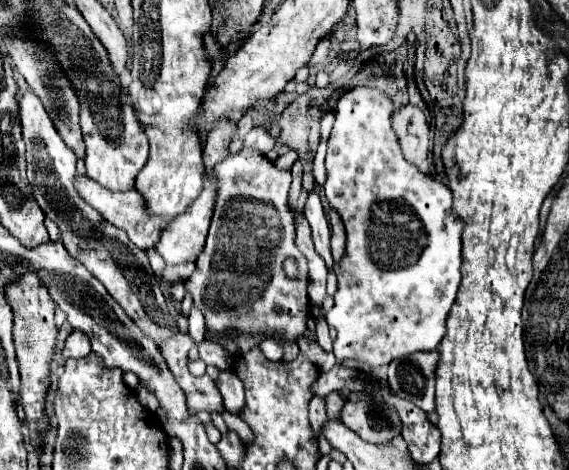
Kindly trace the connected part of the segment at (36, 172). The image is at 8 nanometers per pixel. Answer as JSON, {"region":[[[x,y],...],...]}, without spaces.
{"region":[[[29,92],[19,98],[19,110],[23,136],[27,142],[27,178],[33,186],[35,200],[39,202],[45,216],[51,218],[61,230],[61,242],[65,250],[73,258],[77,258],[99,282],[103,282],[115,302],[119,302],[119,306],[127,310],[127,316],[143,330],[143,334],[147,334],[147,338],[155,340],[157,348],[161,350],[161,342],[173,338],[179,328],[165,306],[165,296],[153,276],[145,252],[131,244],[123,230],[111,226],[95,208],[87,206],[87,202],[79,198],[79,192],[75,190],[77,158],[55,132],[55,126],[41,100],[33,92]]]}

